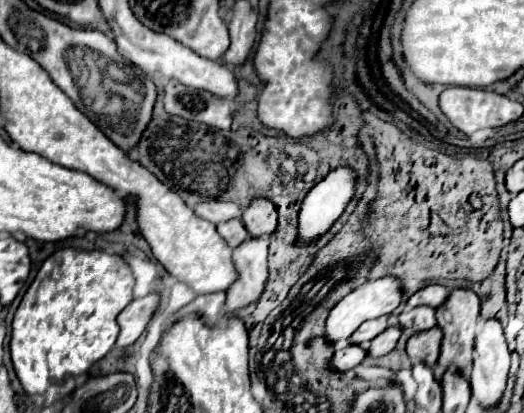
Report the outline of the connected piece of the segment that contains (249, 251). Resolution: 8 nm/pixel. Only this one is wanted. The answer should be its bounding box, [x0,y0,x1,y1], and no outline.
[225,237,269,315]

